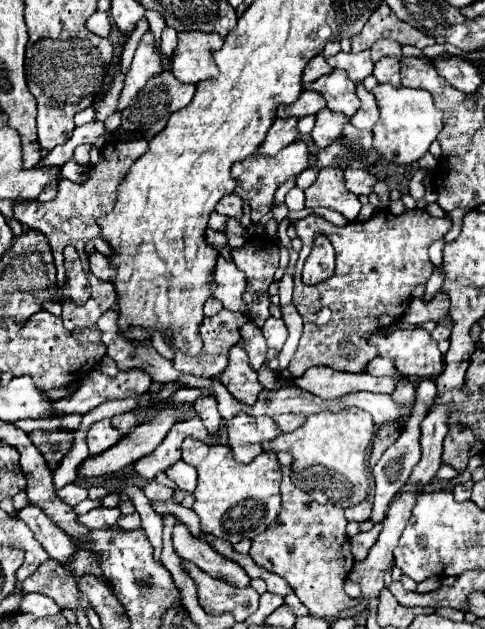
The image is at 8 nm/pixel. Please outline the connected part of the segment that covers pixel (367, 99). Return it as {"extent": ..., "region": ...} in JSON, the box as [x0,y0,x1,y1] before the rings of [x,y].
{"extent":[352,82,380,128],"region":[[[362,82],[360,84],[356,84],[356,94],[358,94],[358,98],[360,98],[360,108],[358,108],[358,112],[352,116],[352,124],[356,126],[356,128],[374,128],[374,124],[376,124],[376,120],[380,118],[378,116],[378,108],[376,108],[376,100],[374,100],[374,94],[372,92],[368,92],[364,86],[362,86]]]}

